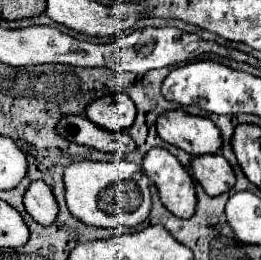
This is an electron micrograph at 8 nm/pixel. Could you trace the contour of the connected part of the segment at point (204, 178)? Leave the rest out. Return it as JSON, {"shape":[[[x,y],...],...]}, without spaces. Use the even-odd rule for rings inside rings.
{"shape":[[[206,154],[194,158],[192,176],[202,184],[202,188],[210,196],[230,192],[236,184],[234,170],[222,154]]]}

